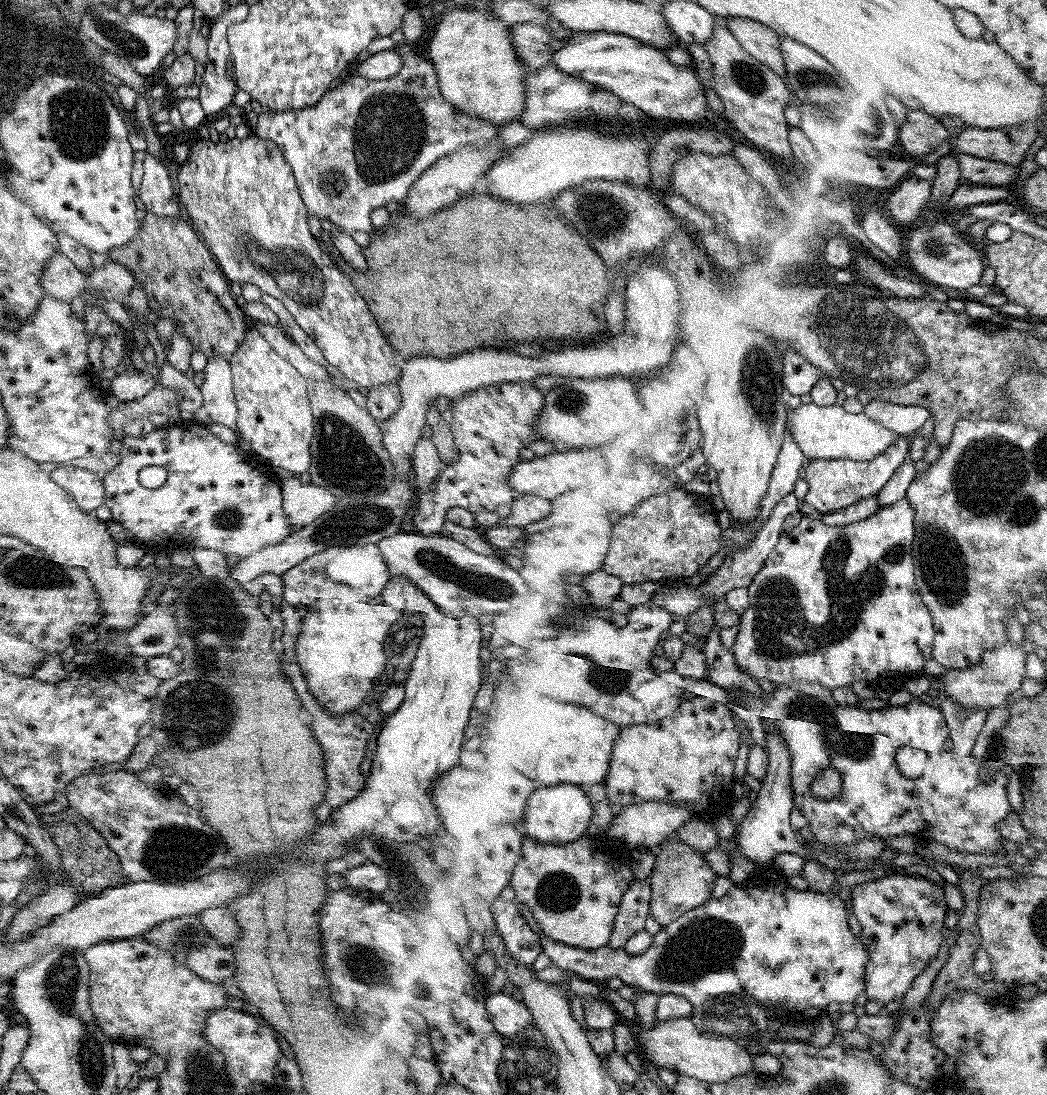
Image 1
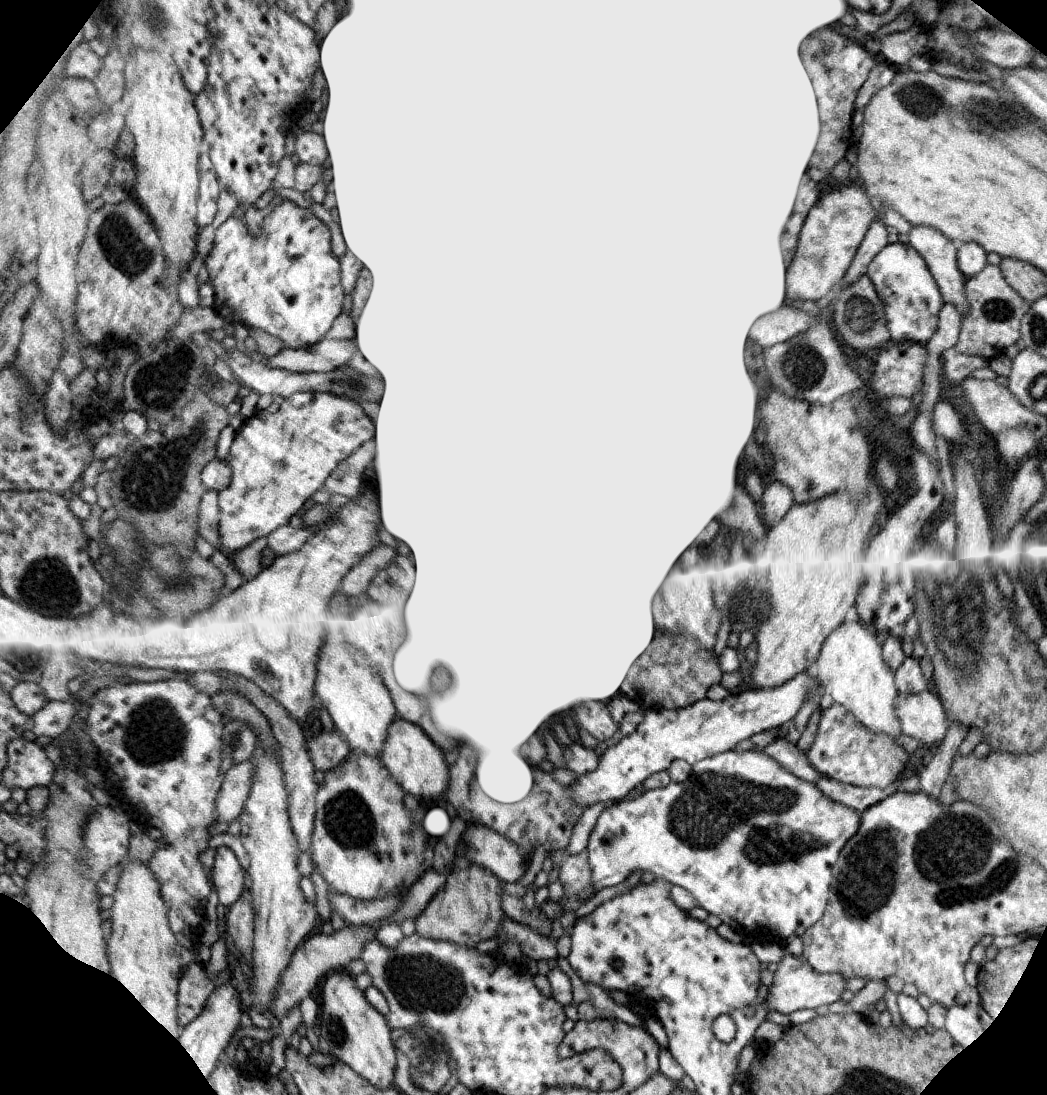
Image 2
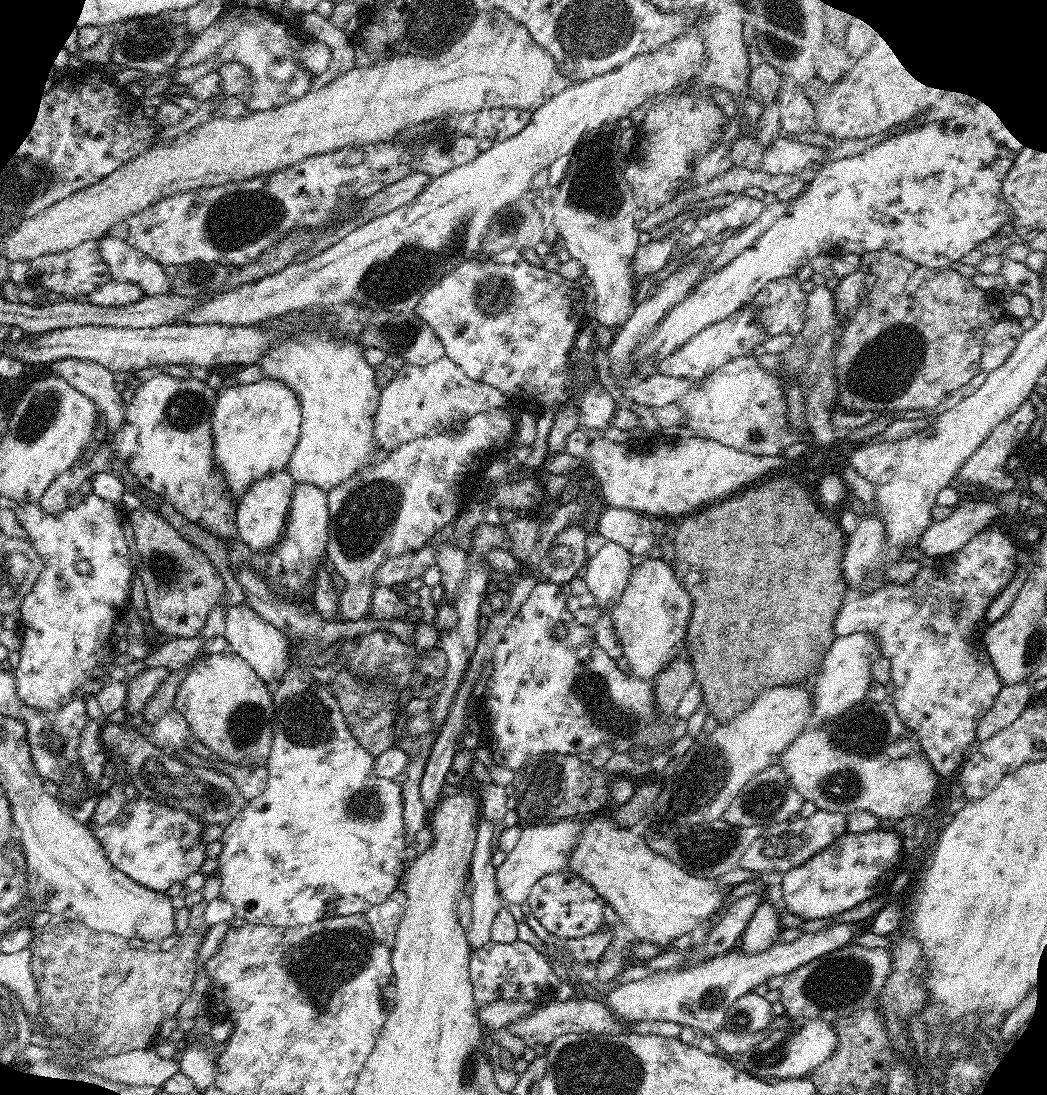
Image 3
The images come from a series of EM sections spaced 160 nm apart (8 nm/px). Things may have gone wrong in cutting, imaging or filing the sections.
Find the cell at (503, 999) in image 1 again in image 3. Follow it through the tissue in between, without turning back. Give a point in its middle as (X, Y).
(114, 294)

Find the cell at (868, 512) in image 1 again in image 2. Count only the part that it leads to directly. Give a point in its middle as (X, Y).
(783, 753)

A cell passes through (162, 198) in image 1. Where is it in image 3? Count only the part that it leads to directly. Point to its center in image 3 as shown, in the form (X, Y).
(1003, 336)

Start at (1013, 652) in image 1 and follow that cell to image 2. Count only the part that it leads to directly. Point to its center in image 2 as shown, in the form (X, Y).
(795, 985)

